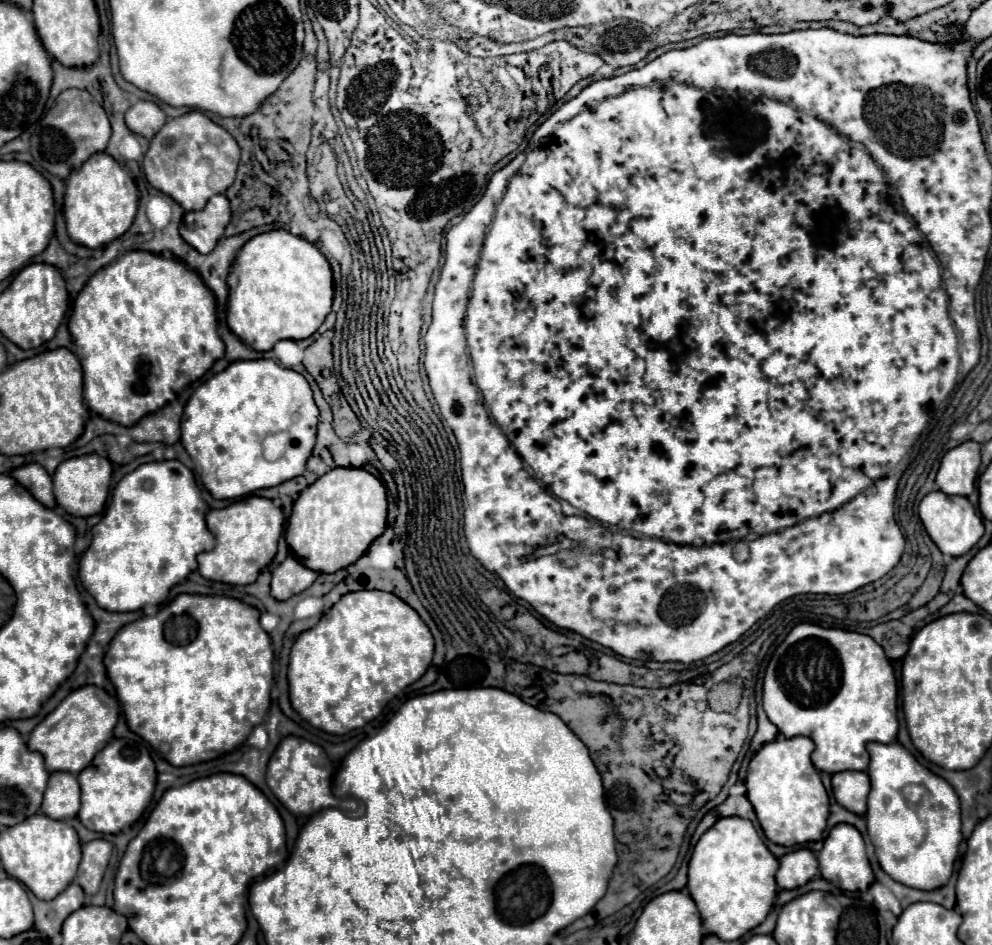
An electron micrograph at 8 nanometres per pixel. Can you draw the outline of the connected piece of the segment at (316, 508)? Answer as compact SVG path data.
M334 468L300 492L286 528L292 554L314 572L338 572L354 564L386 528L386 487L362 468Z

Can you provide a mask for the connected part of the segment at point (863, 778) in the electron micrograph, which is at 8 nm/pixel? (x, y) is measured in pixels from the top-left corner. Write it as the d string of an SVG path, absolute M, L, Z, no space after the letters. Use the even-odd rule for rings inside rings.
M838 772L832 776L832 792L840 806L854 814L864 814L870 778L866 772Z

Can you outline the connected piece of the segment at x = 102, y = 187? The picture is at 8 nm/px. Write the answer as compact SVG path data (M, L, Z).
M98 152L92 154L80 170L72 172L66 180L64 196L64 218L66 230L72 242L86 248L100 248L120 238L136 216L138 208L138 190L132 182L128 168L118 164L112 156Z

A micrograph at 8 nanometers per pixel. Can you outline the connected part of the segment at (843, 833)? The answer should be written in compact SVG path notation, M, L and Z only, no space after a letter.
M838 824L830 830L830 834L824 840L824 848L818 852L818 864L822 878L844 892L866 892L874 882L874 874L866 856L866 844L860 832L850 824Z

